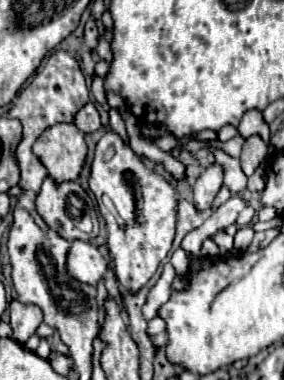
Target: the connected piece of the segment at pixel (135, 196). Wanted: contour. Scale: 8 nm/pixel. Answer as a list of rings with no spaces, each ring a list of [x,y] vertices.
[[[106,132],[98,144],[90,168],[90,190],[98,200],[108,228],[108,250],[120,286],[138,292],[168,256],[176,230],[176,188],[160,174],[148,170],[128,144],[114,132]]]

